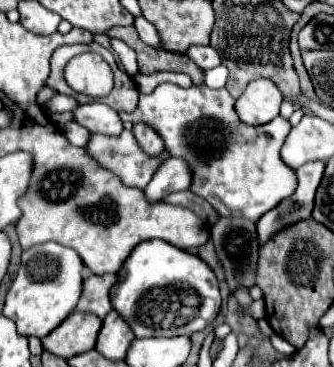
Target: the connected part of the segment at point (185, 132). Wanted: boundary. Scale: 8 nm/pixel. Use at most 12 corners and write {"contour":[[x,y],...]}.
{"contour":[[162,83],[140,95],[192,191],[258,221],[298,185],[292,125],[236,119],[226,89]]}

